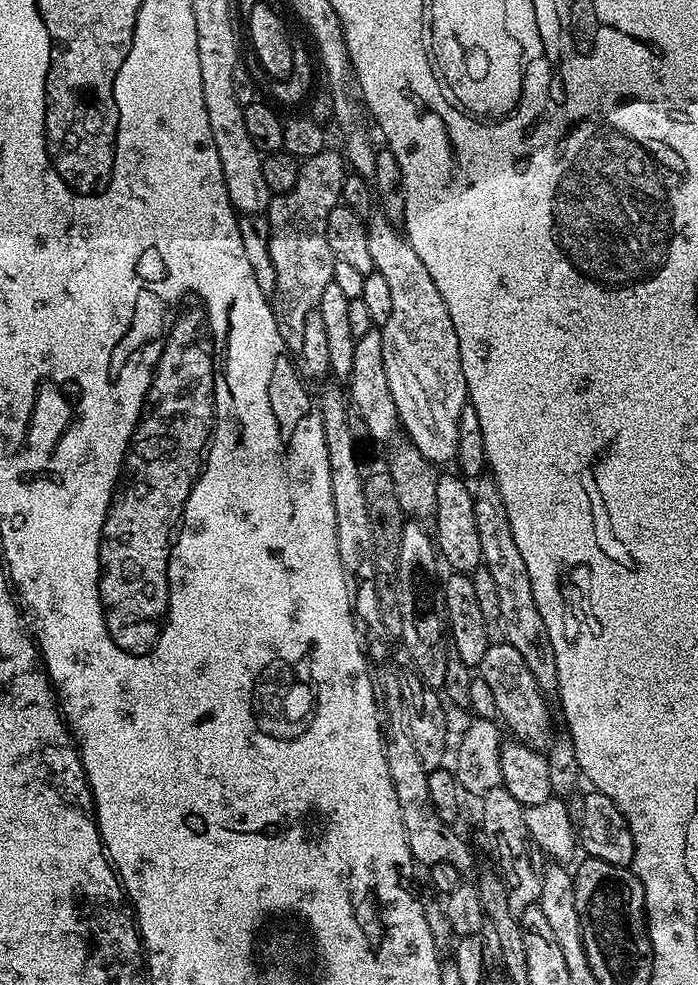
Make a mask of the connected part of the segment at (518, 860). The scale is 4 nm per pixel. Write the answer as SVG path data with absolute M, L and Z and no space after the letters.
M503 786L486 793L479 804L480 828L484 831L484 844L488 847L489 858L496 863L495 871L505 884L510 910L515 914L525 912L539 901L542 890L542 864L532 857L534 845L530 838L530 830L526 830L525 807Z

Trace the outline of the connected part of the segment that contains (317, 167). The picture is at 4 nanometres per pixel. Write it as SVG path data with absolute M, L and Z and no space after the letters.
M325 150L305 159L294 190L273 195L268 203L268 241L276 271L276 290L271 293L270 303L278 322L278 334L282 334L284 347L292 354L302 350L306 318L319 309L322 290L332 283L336 265L330 242L326 242L330 210L341 203L344 194L346 160L336 152Z

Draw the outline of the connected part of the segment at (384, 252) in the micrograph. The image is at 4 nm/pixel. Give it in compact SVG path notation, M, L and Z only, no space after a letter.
M382 214L367 217L368 237L370 238L370 258L375 272L382 274L390 286L393 308L390 318L382 326L382 362L386 362L386 382L390 382L390 394L400 415L403 435L412 447L418 449L431 464L451 465L458 450L458 422L462 410L469 403L466 378L462 374L462 358L458 350L458 334L454 334L454 322L450 322L450 310L430 278L430 270L422 266L422 258L414 254L410 242L393 221Z

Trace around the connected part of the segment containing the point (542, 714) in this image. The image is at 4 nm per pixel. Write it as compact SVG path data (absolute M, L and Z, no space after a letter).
M503 642L489 643L485 656L478 669L479 679L490 686L494 694L494 702L498 706L497 717L503 727L512 731L511 735L520 743L537 750L547 749L554 739L552 732L552 712L548 709L549 697L534 682L534 674L530 674L526 661L514 646Z

